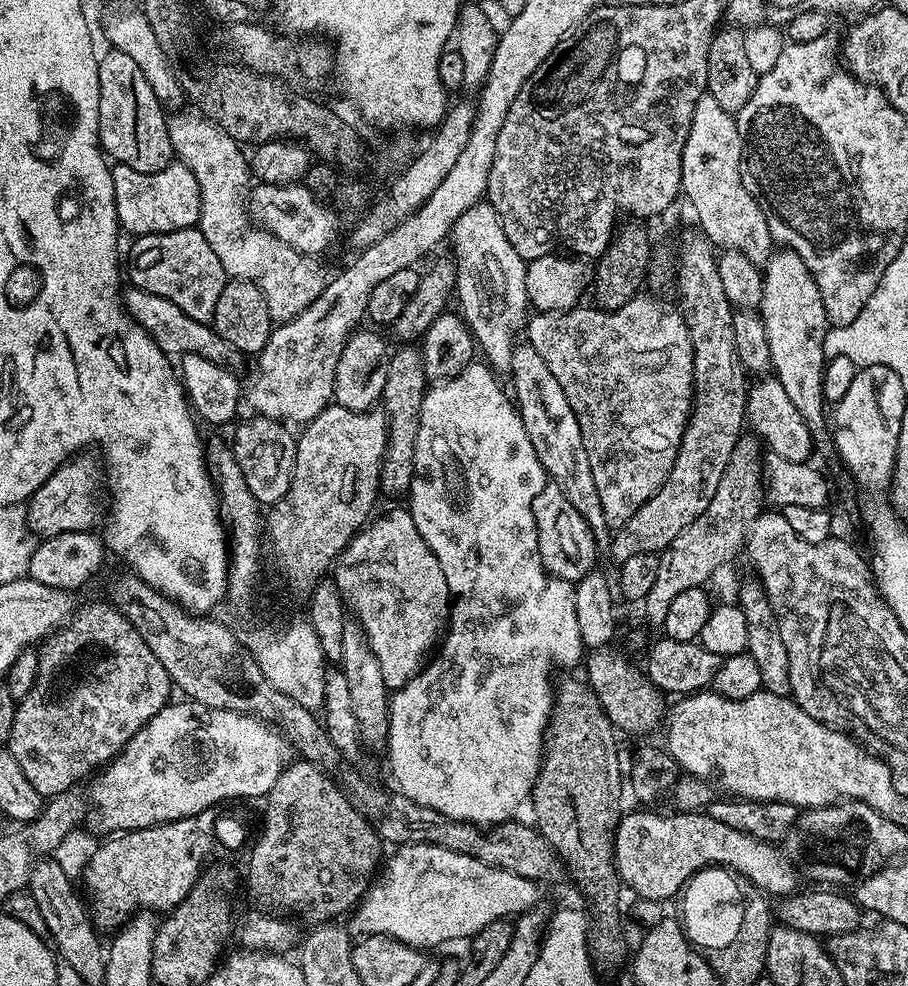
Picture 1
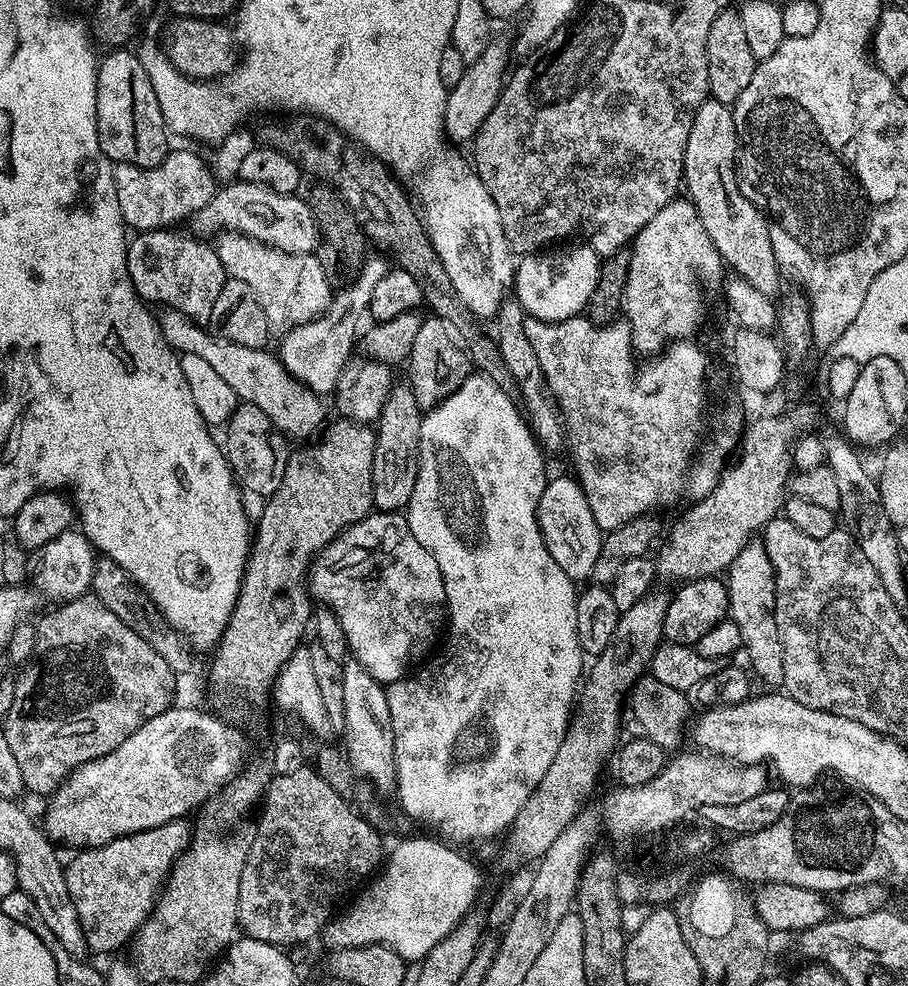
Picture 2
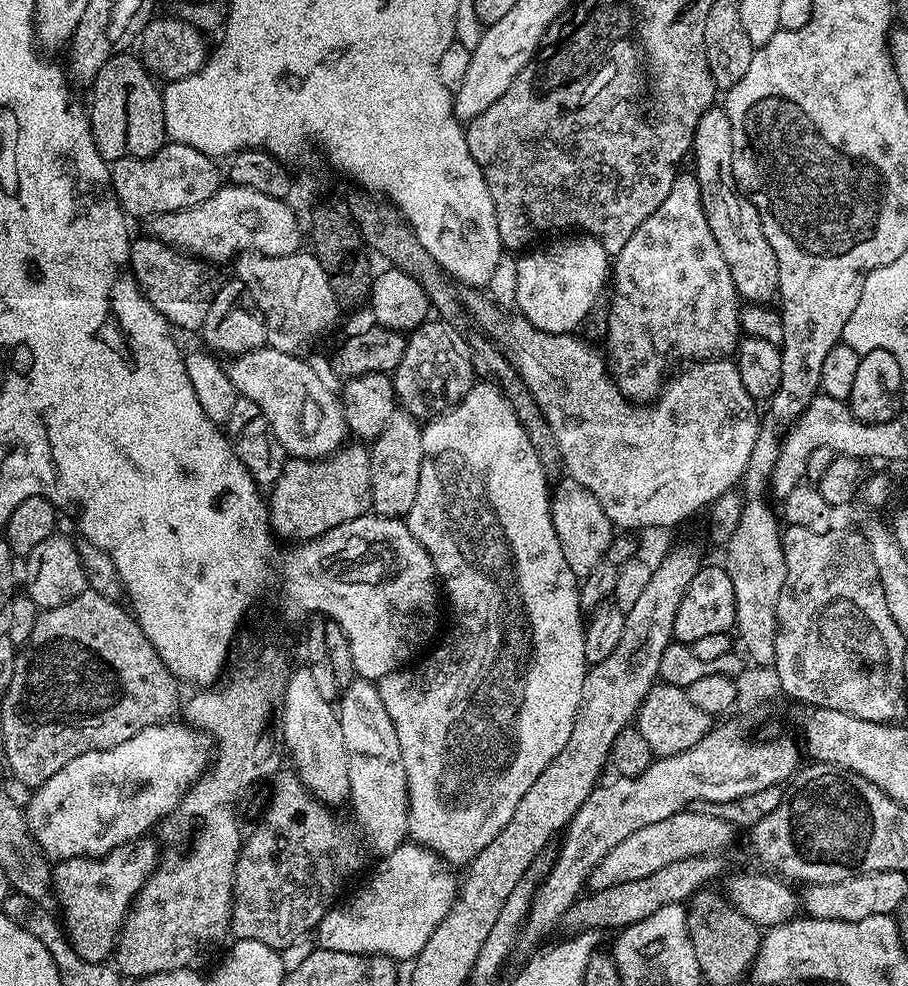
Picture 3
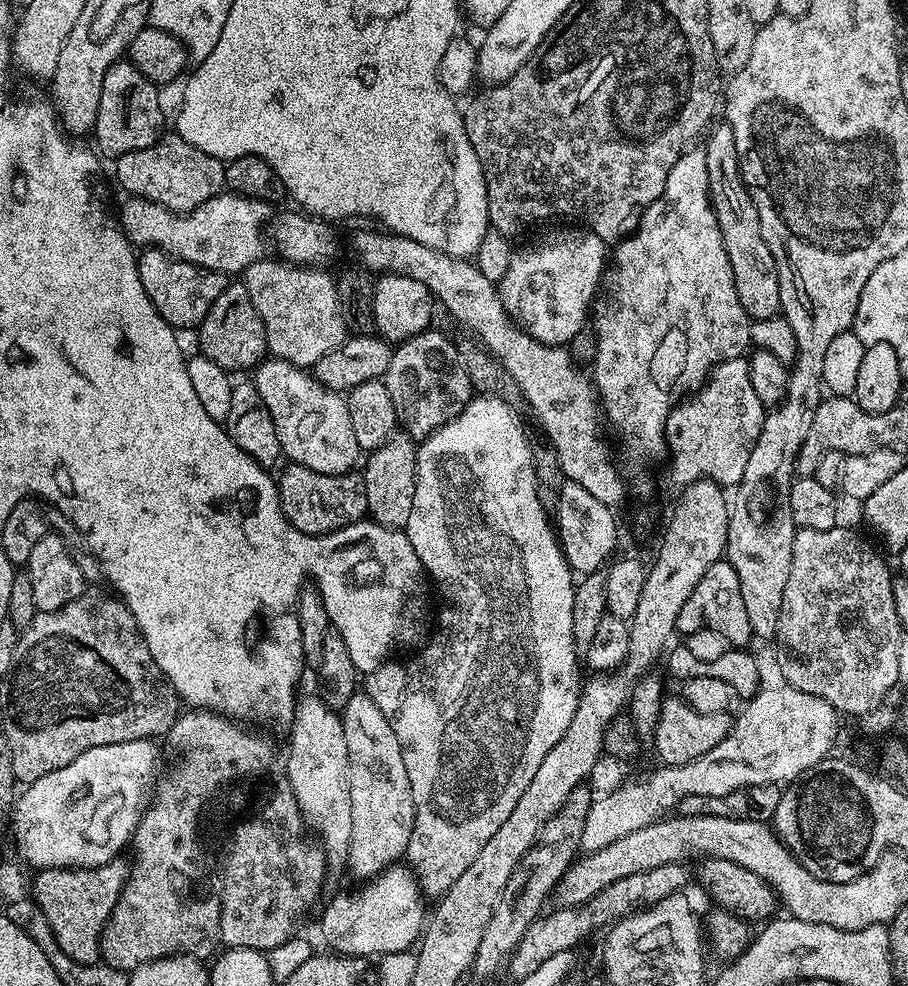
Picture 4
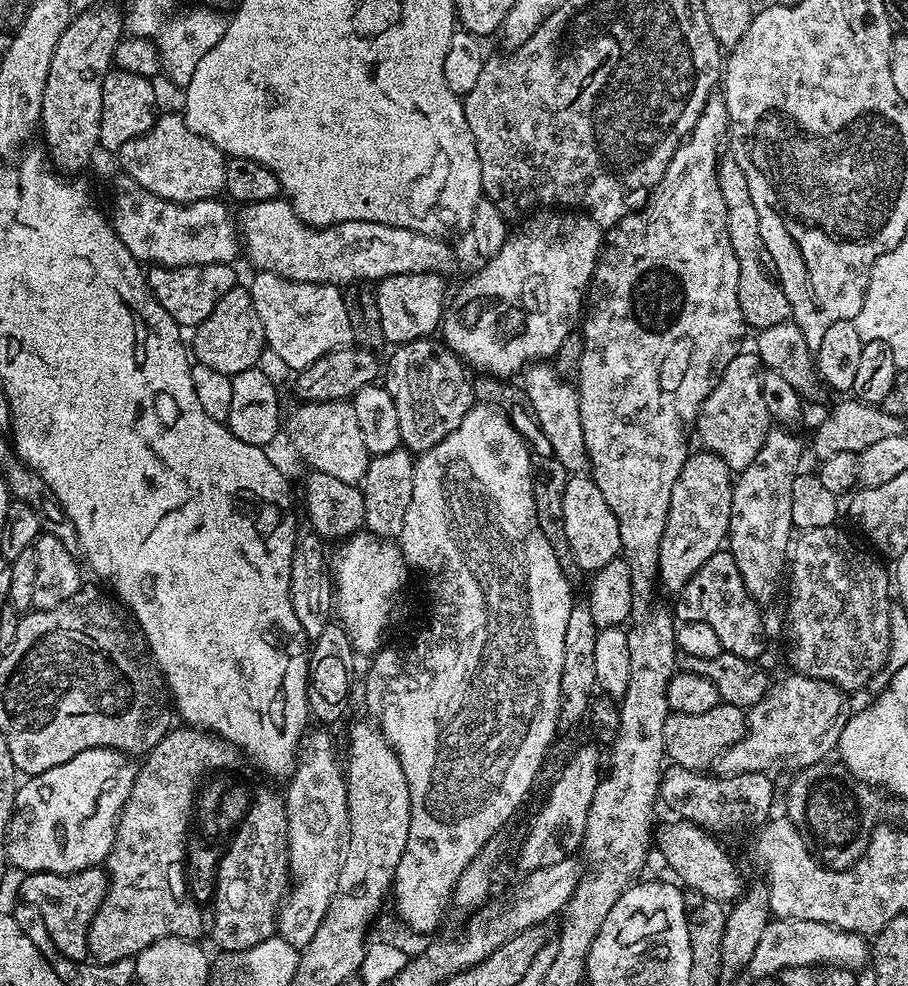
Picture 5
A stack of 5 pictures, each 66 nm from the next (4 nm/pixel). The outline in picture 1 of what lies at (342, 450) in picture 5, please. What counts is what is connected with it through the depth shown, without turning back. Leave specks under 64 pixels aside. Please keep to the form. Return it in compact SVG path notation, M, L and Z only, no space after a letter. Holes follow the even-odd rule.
M129 287L123 293L122 303L128 315L151 334L155 344L169 357L179 358L194 353L200 357L208 358L210 361L226 364L229 363L228 360L231 356L234 356L234 349L217 334L215 328L190 318L174 302L169 302L166 298L142 291L141 288Z

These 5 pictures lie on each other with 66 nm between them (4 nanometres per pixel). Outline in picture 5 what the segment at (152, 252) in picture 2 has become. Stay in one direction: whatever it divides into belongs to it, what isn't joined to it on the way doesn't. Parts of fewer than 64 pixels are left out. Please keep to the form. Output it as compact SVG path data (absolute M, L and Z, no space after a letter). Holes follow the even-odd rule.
M199 264L198 266L178 266L177 268L162 268L152 266L147 269L146 279L152 296L174 318L181 329L192 330L201 324L222 302L222 298L231 288L237 287L235 267L232 264Z

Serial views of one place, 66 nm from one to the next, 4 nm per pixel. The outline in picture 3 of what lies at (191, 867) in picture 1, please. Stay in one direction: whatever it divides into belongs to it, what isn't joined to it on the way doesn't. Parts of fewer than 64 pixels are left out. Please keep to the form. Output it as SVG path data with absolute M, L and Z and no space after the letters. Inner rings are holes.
M145 834L137 840L131 840L110 850L104 856L79 856L69 860L57 860L52 864L52 895L55 903L60 903L58 916L62 921L64 934L78 954L78 958L102 964L115 953L116 939L120 937L120 928L128 916L128 910L156 868L161 845L155 839L152 841L152 838L151 835Z

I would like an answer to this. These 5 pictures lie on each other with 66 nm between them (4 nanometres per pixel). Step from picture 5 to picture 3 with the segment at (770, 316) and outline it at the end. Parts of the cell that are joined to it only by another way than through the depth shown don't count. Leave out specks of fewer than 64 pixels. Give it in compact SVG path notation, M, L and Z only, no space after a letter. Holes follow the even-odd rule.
M723 107L708 108L698 122L690 153L690 164L692 160L696 167L694 175L698 190L702 194L702 210L706 214L706 222L710 222L710 234L714 234L718 250L722 250L722 258L726 258L726 266L730 266L730 278L734 278L737 297L750 304L768 306L777 299L780 291L778 258L774 258L774 250L770 242L766 242L758 210L736 187L733 154L734 134L730 118Z

